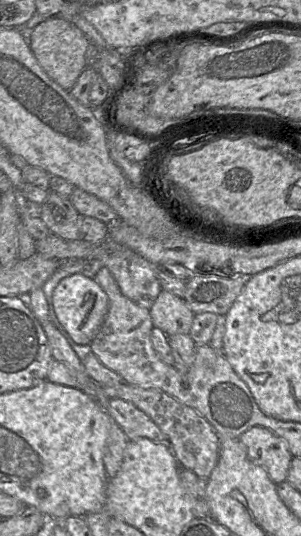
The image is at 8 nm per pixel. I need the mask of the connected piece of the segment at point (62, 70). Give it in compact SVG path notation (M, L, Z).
M51 17L36 25L29 32L30 48L42 69L63 89L70 91L82 71L87 67L87 51L90 41L72 22Z

